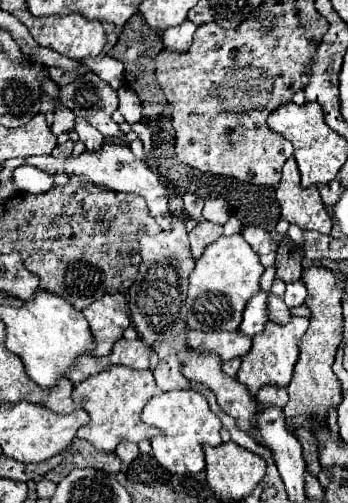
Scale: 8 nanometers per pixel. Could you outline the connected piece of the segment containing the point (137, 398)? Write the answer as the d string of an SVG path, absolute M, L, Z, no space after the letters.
M112 366L80 384L74 386L72 398L78 406L82 406L90 414L90 424L78 430L78 438L88 440L102 452L112 452L122 440L140 442L144 438L152 438L160 434L160 430L144 424L140 420L140 412L144 404L154 396L154 376L150 370L132 370L124 366Z

